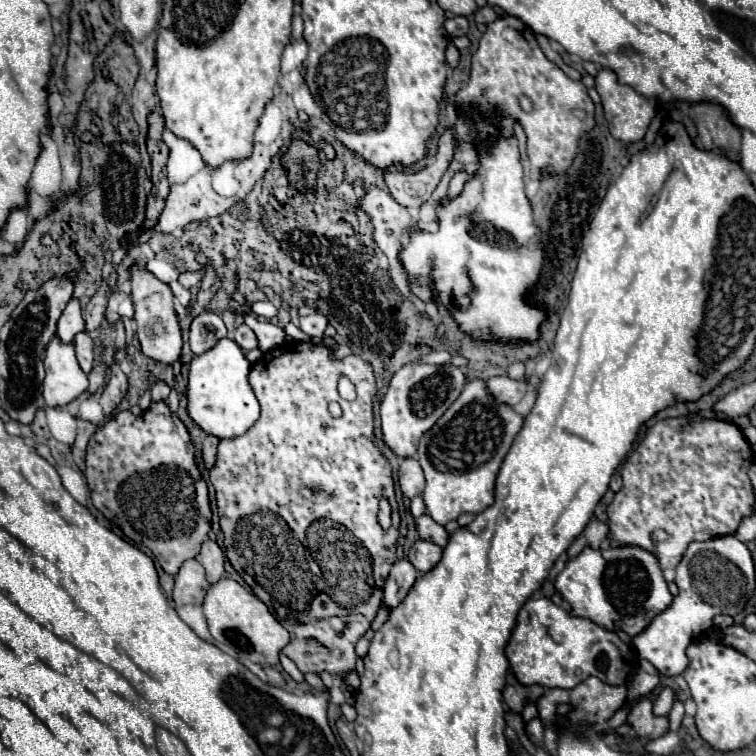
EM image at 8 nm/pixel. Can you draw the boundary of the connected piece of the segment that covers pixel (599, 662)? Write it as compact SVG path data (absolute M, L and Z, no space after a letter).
M530 598L522 606L516 628L506 646L506 658L508 658L512 672L516 674L520 684L524 684L524 686L540 684L540 686L548 686L548 688L574 688L588 676L596 676L610 686L620 686L620 684L624 686L626 674L630 674L630 668L634 664L634 652L614 632L604 630L586 618L570 616L566 610L562 610L548 598Z

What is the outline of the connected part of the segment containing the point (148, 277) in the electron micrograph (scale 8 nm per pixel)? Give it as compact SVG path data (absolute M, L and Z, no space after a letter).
M134 266L132 268L132 300L136 310L134 320L138 326L138 340L142 344L142 352L160 364L178 362L182 354L182 334L180 334L176 312L174 312L174 294L170 286L160 282L148 270Z

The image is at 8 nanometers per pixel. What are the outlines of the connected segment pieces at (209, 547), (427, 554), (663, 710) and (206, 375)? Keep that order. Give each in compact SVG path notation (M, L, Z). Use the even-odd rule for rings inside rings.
M206 540L202 544L202 550L198 554L198 562L204 566L206 580L210 584L216 584L222 578L222 574L224 574L224 552L216 542Z
M416 540L414 546L408 550L408 560L420 574L430 572L440 558L442 558L442 548L430 544L428 540Z
M666 687L662 690L662 692L657 697L657 700L655 701L654 707L653 707L653 713L656 716L668 716L670 710L671 710L671 699L672 699L672 706L674 704L674 697L673 697L673 691L669 687ZM667 699L667 704L666 704Z
M220 340L210 352L194 356L190 362L188 378L188 414L190 418L210 436L220 440L230 440L242 436L258 418L260 404L254 396L254 390L248 384L250 362L244 356L244 350L234 344L234 340Z

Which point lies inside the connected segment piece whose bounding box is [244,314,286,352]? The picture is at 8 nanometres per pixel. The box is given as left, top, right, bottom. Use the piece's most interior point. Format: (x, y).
(269, 336)

